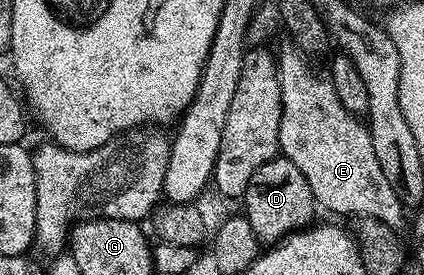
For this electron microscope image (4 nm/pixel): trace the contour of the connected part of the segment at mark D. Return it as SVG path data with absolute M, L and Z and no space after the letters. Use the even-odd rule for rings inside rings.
M284 157L267 161L259 165L259 169L255 169L255 177L251 177L243 196L244 203L245 219L251 221L255 237L265 245L276 244L293 232L308 228L314 222L315 204L311 185L307 185L307 177L299 173L298 167Z

